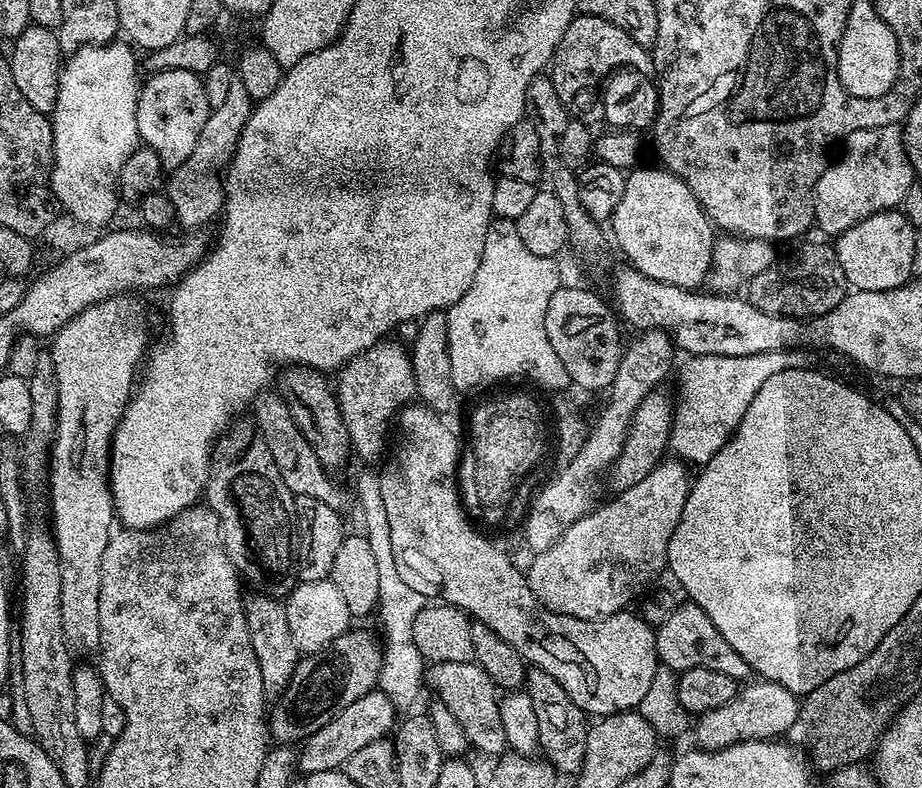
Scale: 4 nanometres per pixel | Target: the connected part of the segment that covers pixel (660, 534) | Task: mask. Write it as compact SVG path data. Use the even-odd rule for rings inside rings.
M675 458L665 459L642 482L637 482L624 492L616 492L609 504L597 507L588 515L578 518L574 526L567 528L558 538L554 546L539 553L536 560L526 568L528 585L540 599L544 607L551 612L563 616L573 616L579 620L600 620L605 614L622 612L628 604L656 575L668 567L668 547L674 534L674 526L678 526L678 518L682 518L682 506L686 506L686 498L690 487L689 469Z

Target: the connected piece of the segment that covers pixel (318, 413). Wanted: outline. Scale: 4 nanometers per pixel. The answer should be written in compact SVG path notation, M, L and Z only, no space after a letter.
M292 366L283 373L283 376L282 396L288 405L288 413L292 416L295 431L304 437L304 441L311 446L325 469L342 467L347 462L348 455L350 457L353 455L354 449L340 413L340 401L336 399L333 385L331 383L328 385L324 381L327 379L312 368Z

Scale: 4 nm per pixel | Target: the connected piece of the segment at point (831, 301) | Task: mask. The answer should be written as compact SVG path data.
M831 243L806 245L796 256L796 268L804 273L793 280L779 276L776 270L758 274L746 286L746 298L766 314L793 316L796 320L811 320L813 316L821 316L834 310L834 306L842 302L849 283L842 274L842 266L838 266L836 249Z

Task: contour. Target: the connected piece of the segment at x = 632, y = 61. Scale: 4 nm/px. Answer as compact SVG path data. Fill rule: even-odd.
M577 14L570 22L570 26L566 26L566 34L562 34L562 42L558 42L556 53L552 55L550 77L565 110L573 117L584 118L592 107L594 109L597 107L597 89L613 73L623 69L651 73L653 71L651 51L638 46L638 42L634 42L634 38L626 34L626 30L618 30L614 22L606 22L606 18Z

